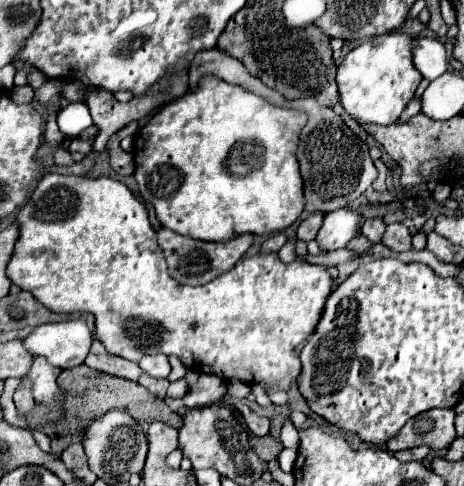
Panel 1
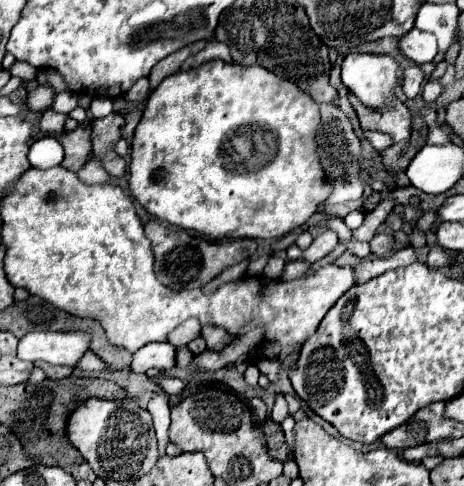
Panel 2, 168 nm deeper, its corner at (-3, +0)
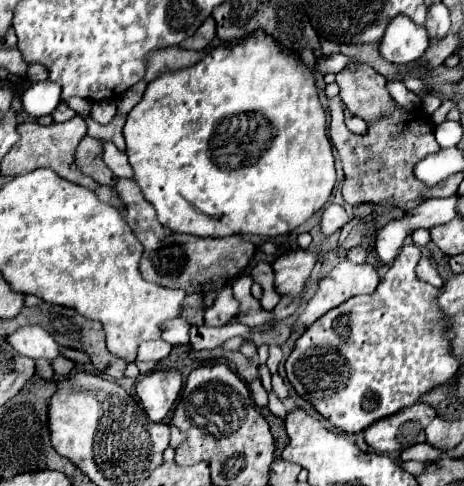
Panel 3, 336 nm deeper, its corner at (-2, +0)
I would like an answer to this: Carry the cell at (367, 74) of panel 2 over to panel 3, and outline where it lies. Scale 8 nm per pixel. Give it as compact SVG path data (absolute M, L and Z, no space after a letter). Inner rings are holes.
M263 30L251 32L243 38L241 44L227 44L213 48L205 58L199 60L199 64L191 68L183 68L179 72L165 72L153 82L147 84L145 94L141 102L129 112L127 122L123 126L123 136L127 142L127 158L135 172L135 182L143 190L145 198L155 206L159 222L173 232L191 234L195 236L211 236L211 238L223 238L233 234L257 234L257 236L279 236L295 230L303 222L307 222L315 212L319 212L325 202L329 200L333 186L335 186L335 158L333 148L329 142L329 136L325 134L325 110L319 104L319 90L315 72L319 74L337 74L341 68L345 68L351 58L345 54L331 54L331 56L319 56L315 70L307 68L299 56L286 54L281 51L281 44L265 34Z

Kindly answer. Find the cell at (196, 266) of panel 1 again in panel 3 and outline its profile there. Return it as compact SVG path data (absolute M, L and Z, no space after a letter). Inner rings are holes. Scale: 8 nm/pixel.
M117 178L113 188L117 190L121 202L127 208L129 228L143 244L143 256L139 262L139 270L141 270L141 276L149 282L157 282L167 288L181 288L187 294L209 292L211 288L219 288L227 284L229 280L235 280L235 276L241 274L241 270L249 264L249 260L255 254L255 246L241 236L199 238L191 234L175 234L169 228L161 226L155 220L157 216L155 208L145 200L135 180Z

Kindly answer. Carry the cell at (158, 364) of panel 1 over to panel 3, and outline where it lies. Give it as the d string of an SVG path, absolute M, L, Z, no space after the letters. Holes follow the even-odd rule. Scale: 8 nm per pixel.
M149 340L143 342L139 346L139 354L137 360L141 362L161 362L163 358L167 358L171 352L171 344L167 344L165 340Z

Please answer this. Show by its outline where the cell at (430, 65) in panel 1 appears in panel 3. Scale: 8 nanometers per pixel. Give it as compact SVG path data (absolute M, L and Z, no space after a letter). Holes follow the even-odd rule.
M395 16L379 42L379 54L393 64L409 64L419 60L427 50L429 40L423 26L417 26L409 16Z

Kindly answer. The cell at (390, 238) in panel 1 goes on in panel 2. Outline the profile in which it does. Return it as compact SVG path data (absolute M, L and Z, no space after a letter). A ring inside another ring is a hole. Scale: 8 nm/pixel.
M376 234L370 240L370 248L372 248L372 254L378 256L378 258L390 256L392 250L394 250L394 236L390 236L390 234Z

